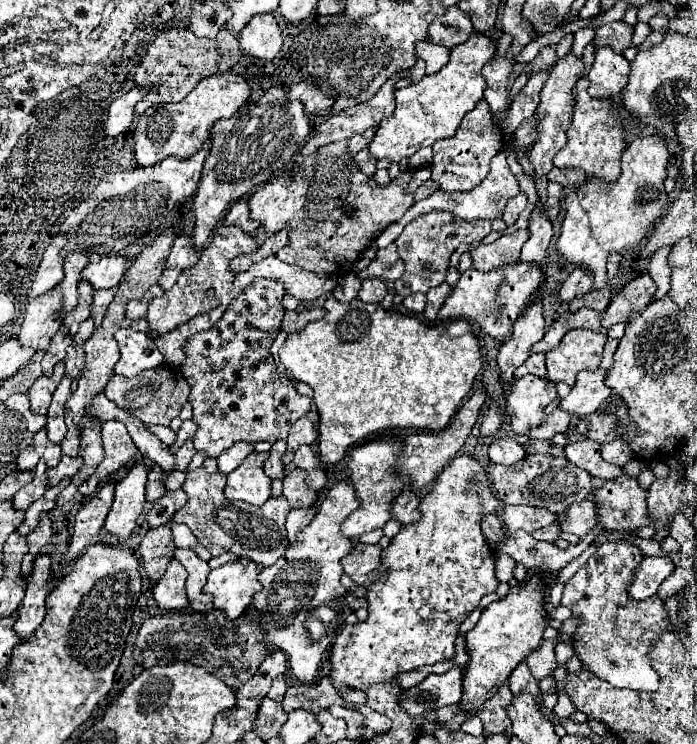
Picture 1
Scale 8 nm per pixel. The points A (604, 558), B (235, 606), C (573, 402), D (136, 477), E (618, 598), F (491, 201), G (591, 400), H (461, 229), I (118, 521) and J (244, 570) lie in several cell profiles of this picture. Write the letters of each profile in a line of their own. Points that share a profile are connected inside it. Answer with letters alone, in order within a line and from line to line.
A E
B J
C G
D I
F
H

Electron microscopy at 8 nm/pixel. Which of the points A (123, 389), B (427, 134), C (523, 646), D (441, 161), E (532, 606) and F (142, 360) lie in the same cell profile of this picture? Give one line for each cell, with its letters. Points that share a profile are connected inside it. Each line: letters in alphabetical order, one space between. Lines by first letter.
A
B
C E
D
F

